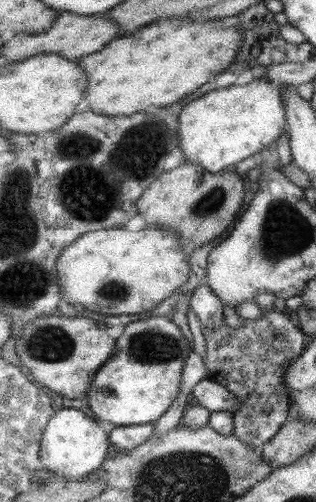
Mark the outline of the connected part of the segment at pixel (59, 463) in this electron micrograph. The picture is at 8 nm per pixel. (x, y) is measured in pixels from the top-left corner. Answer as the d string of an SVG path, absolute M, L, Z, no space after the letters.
M65 408L48 421L44 436L40 441L40 461L42 467L66 480L77 480L89 476L97 469L110 453L111 445L100 424L94 418L87 418L83 412Z

